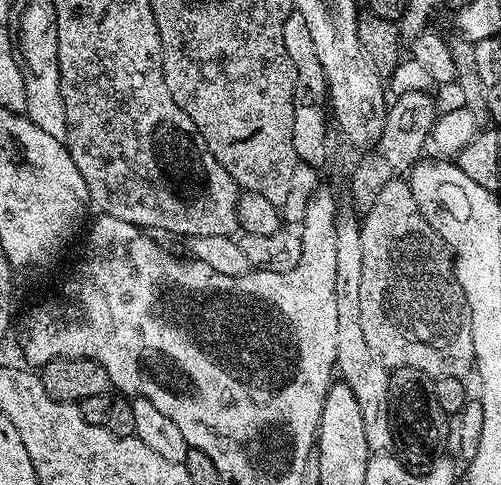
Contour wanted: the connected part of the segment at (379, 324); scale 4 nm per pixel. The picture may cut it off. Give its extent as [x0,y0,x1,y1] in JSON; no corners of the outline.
[360,178,474,380]

